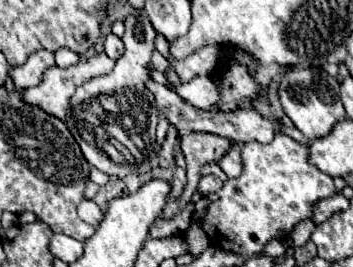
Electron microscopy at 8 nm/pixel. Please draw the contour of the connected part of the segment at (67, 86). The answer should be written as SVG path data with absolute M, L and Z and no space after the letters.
M97 54L93 58L81 60L79 64L71 68L59 68L53 66L45 72L43 82L39 86L23 90L23 100L35 106L41 106L45 112L65 120L67 106L71 96L75 94L75 88L93 76L109 74L113 70L113 60L107 54Z

